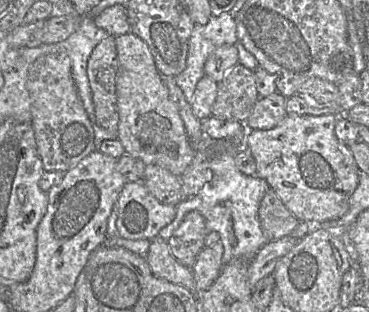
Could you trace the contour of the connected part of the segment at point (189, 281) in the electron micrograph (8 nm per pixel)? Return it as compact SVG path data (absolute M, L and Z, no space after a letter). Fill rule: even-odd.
M155 237L151 240L146 261L153 274L196 293L192 269L183 266L171 254L168 241Z

